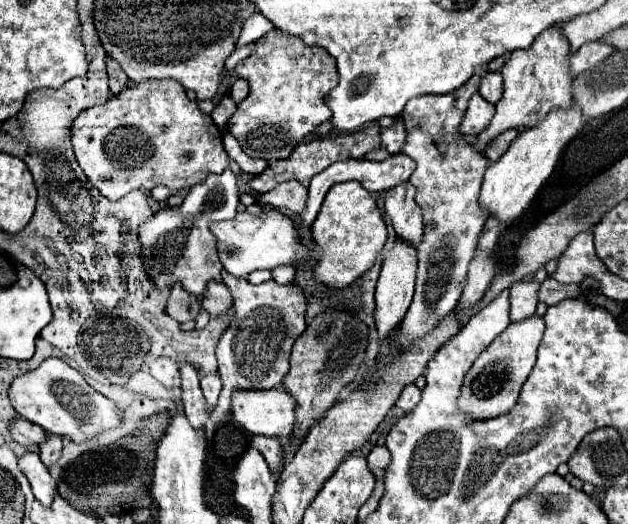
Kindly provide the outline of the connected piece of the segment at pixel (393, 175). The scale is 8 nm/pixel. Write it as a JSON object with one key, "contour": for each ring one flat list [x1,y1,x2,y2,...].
{"contour":[[400,153,400,155,390,155,390,157,384,159,384,161,364,161,364,159,336,161,334,165,326,167,322,173,318,173,318,175,310,181,310,187,308,187,310,197,308,197,306,209,300,213,304,227,310,227,310,225,312,225,312,221,316,219,316,215,318,215,318,211,320,211,320,203,324,201,328,189,330,189,334,183,342,183,342,181,358,181,366,191,370,191,370,193,382,193,382,191,388,191,388,189,400,185,402,181,408,181,408,177,414,173,414,169,416,169,414,159,406,157,404,153]]}

